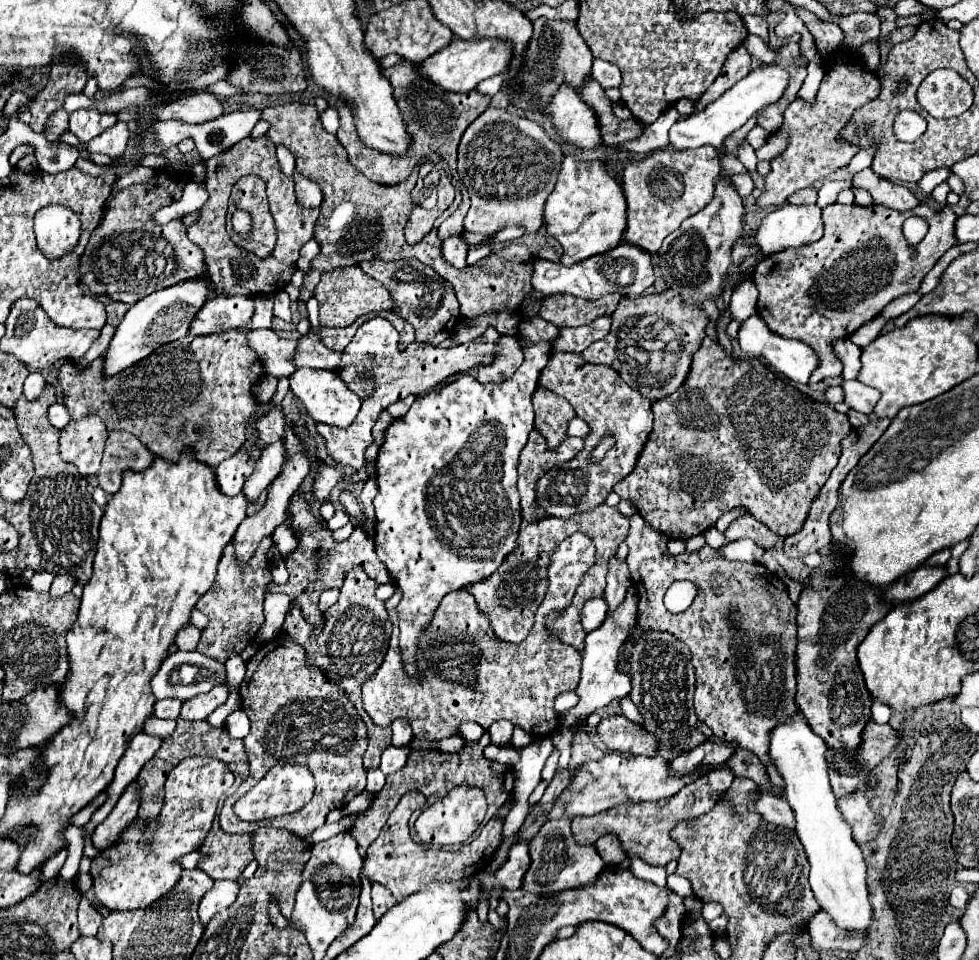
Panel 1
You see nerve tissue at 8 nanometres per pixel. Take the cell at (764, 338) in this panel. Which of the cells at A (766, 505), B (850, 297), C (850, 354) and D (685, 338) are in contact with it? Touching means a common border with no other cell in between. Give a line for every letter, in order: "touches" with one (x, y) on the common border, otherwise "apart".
A: touches (766, 362)
B: touches (793, 339)
C: apart
D: apart

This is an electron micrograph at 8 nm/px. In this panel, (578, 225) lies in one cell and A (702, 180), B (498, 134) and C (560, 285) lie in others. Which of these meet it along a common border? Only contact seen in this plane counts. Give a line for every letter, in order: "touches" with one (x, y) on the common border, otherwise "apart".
A: touches (626, 208)
B: touches (551, 192)
C: touches (591, 256)

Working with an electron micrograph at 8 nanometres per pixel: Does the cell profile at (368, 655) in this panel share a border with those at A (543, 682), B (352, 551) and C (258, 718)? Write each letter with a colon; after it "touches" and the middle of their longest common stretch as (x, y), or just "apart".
A: touches (369, 676)
B: touches (308, 621)
C: touches (324, 674)

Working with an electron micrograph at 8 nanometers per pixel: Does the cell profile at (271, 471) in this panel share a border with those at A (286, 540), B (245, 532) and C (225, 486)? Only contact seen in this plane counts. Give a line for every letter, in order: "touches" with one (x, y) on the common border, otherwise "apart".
A: apart
B: touches (282, 465)
C: touches (249, 475)

